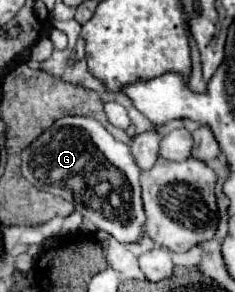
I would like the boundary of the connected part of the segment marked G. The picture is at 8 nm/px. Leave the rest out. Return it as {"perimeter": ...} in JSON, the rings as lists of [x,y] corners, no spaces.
{"perimeter":[[[65,115],[45,131],[45,137],[33,141],[21,157],[21,171],[29,183],[73,203],[75,211],[115,241],[127,245],[139,243],[145,237],[145,211],[139,187],[141,169],[129,145],[117,141],[97,119]]]}

